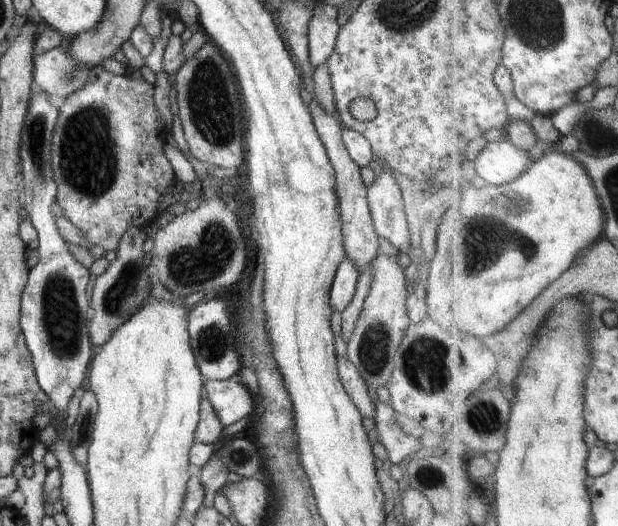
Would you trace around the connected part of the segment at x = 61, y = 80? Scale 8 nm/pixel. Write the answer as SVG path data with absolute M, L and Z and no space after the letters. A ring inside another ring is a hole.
M60 47L32 56L32 64L34 87L51 97L67 97L81 89L89 71Z

